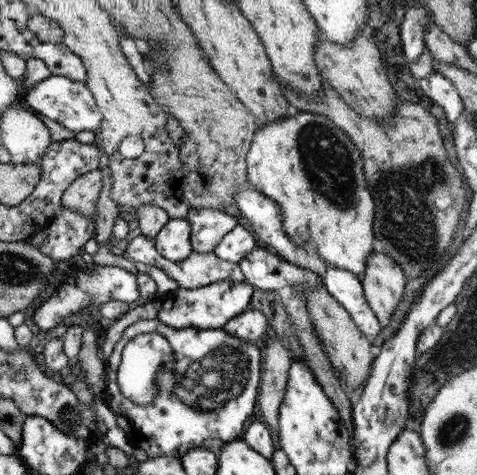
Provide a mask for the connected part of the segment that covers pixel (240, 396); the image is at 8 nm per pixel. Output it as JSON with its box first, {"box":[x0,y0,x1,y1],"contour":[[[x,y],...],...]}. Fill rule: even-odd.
{"box":[103,318,261,458],"contour":[[[159,318],[139,320],[123,331],[113,354],[107,359],[107,363],[104,363],[104,376],[106,387],[103,398],[105,398],[111,412],[115,414],[117,424],[125,432],[128,437],[127,441],[133,449],[143,449],[150,458],[157,456],[179,456],[181,458],[189,450],[201,448],[201,443],[205,439],[220,439],[227,442],[240,438],[244,433],[243,429],[245,429],[245,425],[255,409],[255,401],[258,397],[261,381],[261,351],[253,343],[249,343],[249,340],[235,337],[223,328],[173,329],[161,322]],[[142,333],[159,333],[167,338],[172,359],[167,365],[159,366],[157,376],[155,376],[155,385],[159,387],[157,388],[157,396],[147,406],[135,404],[129,400],[121,393],[121,388],[117,383],[117,371],[123,349],[129,340]]]}

